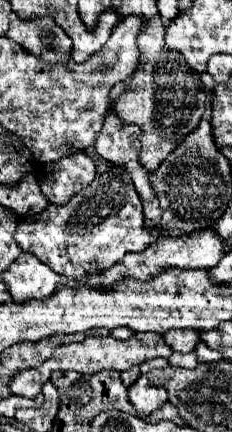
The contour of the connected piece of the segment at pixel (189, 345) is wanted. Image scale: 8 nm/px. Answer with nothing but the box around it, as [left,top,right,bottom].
[163,330,199,352]

